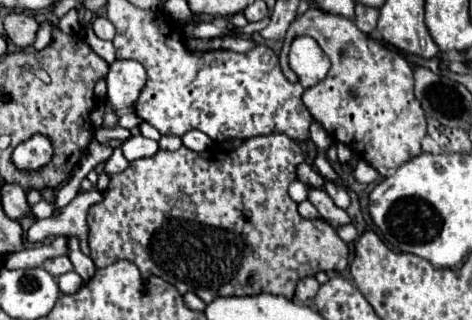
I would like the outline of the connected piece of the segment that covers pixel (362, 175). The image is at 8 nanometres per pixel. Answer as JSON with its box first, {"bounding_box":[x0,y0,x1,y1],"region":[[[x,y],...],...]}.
{"bounding_box":[354,159,378,183],"region":[[[360,159],[360,163],[358,163],[356,169],[354,169],[354,177],[356,177],[356,181],[360,181],[360,183],[372,183],[372,181],[378,179],[378,173],[376,173],[376,169],[372,169],[364,159]]]}

